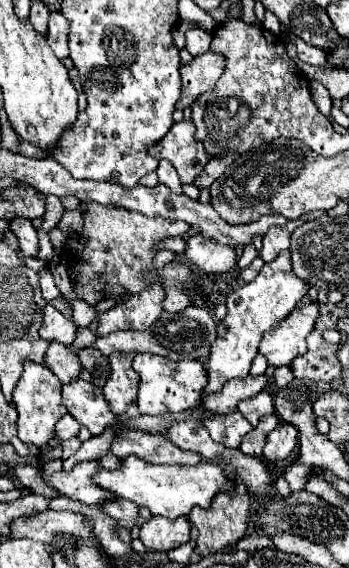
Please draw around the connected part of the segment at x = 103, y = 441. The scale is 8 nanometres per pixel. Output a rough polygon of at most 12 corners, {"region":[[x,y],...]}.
{"region":[[115,425],[85,441],[63,461],[69,471],[77,461],[99,459],[111,449]]}

